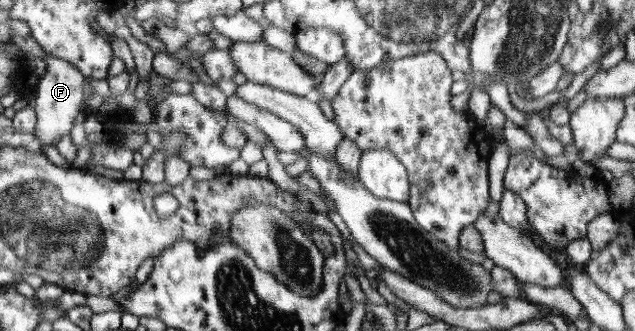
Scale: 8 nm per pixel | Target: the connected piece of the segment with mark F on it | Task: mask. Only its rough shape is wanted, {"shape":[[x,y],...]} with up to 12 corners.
{"shape":[[48,53],[37,84],[38,139],[55,146],[84,111],[85,75]]}

